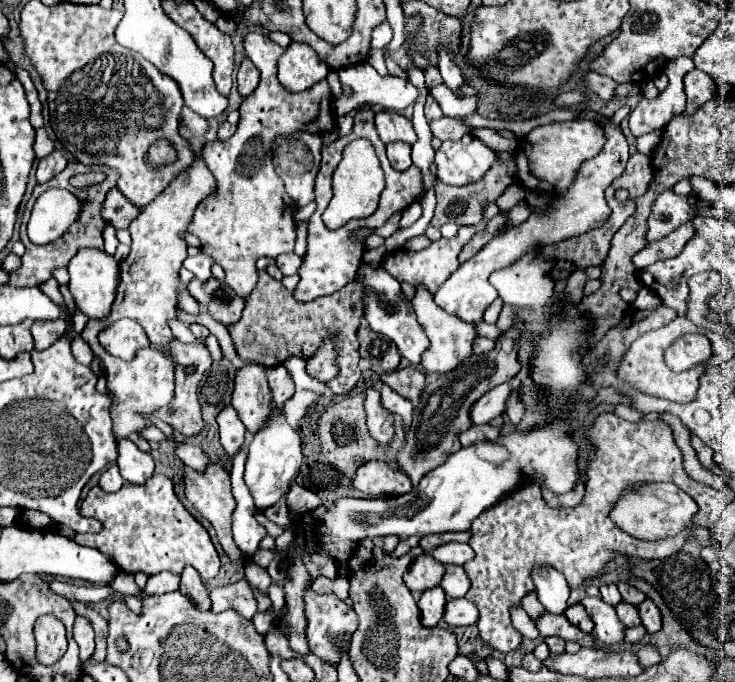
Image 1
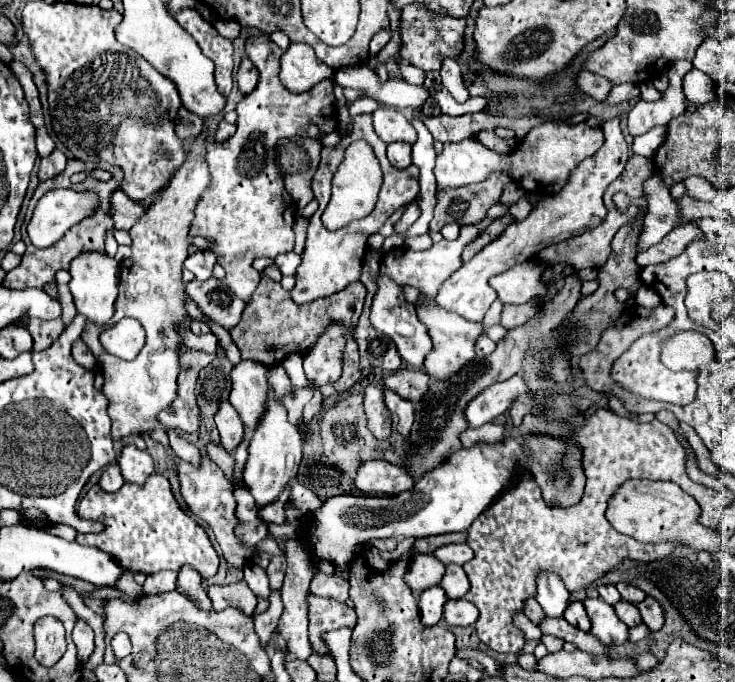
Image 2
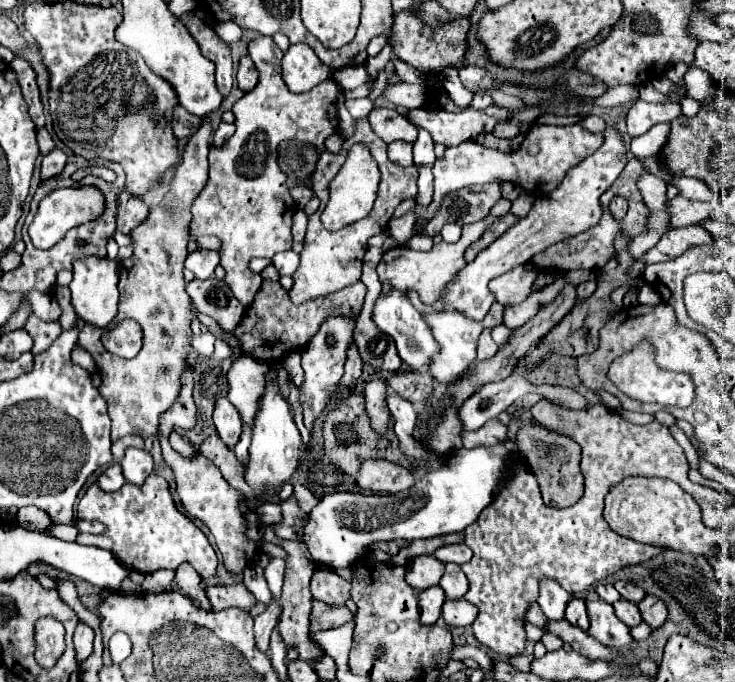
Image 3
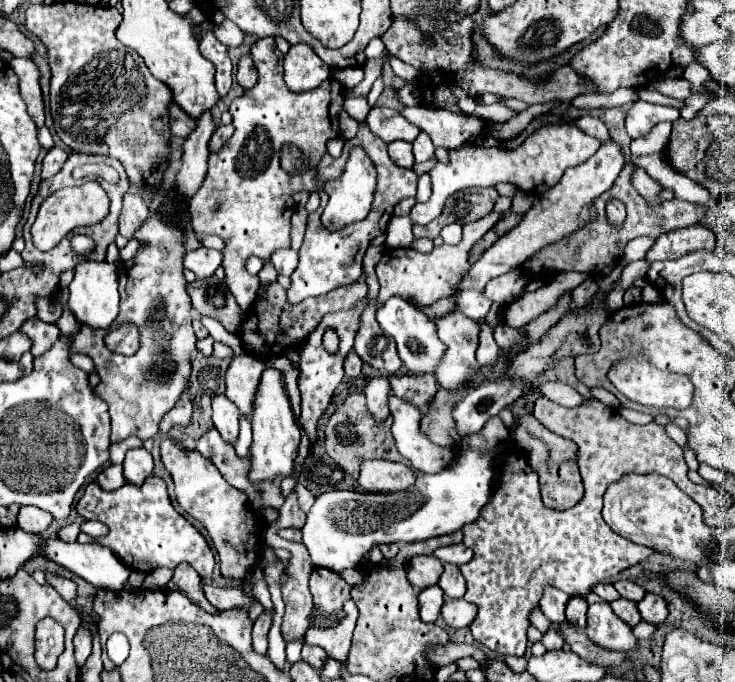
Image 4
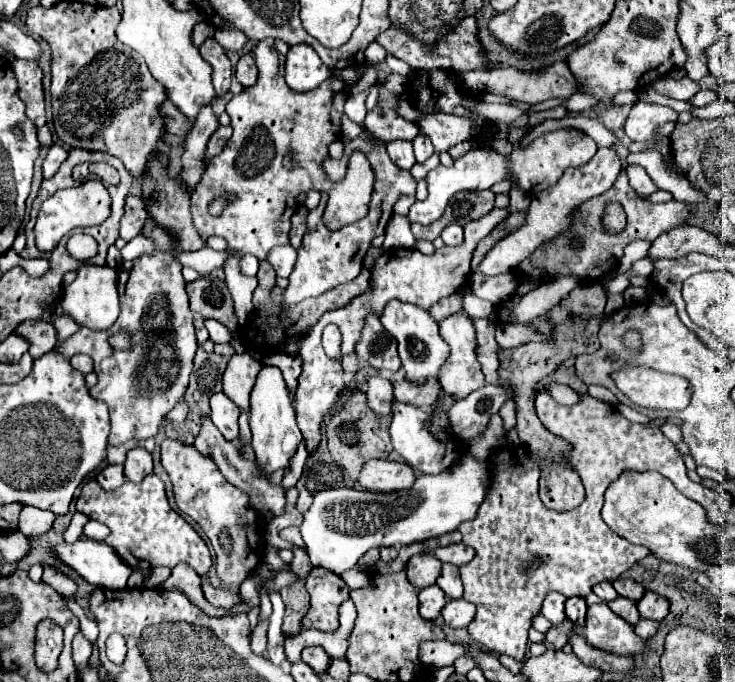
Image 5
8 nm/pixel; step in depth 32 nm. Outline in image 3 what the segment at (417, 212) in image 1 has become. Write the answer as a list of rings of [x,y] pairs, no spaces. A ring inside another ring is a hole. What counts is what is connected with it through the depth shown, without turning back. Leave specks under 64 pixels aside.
[[[410,208],[402,218],[396,218],[396,220],[390,222],[390,236],[398,242],[408,240],[410,234],[412,234],[410,230],[412,230],[414,222],[416,222],[416,214],[414,214],[414,208]]]

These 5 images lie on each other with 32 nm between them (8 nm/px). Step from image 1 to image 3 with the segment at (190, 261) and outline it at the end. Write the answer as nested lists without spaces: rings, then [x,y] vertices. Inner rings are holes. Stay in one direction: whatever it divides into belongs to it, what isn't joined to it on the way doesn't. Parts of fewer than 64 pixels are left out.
[[[196,250],[186,257],[184,266],[193,271],[196,279],[206,280],[214,275],[214,266],[218,266],[218,254],[214,250]]]

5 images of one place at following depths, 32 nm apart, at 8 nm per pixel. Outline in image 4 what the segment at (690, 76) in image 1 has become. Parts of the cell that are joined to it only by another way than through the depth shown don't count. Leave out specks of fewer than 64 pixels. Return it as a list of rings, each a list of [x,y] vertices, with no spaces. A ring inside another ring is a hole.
[[[696,60],[686,66],[684,78],[690,82],[692,94],[706,94],[706,92],[710,92],[710,90],[706,88],[706,80],[710,78],[710,74],[708,74],[708,70],[706,70],[704,66],[696,64]]]

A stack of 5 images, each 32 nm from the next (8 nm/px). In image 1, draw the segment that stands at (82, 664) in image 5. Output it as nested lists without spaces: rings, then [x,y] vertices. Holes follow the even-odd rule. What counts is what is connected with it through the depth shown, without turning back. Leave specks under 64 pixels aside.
[[[76,616],[74,640],[80,646],[80,662],[90,660],[90,656],[94,654],[94,630],[92,630],[92,624],[88,622],[88,618]]]

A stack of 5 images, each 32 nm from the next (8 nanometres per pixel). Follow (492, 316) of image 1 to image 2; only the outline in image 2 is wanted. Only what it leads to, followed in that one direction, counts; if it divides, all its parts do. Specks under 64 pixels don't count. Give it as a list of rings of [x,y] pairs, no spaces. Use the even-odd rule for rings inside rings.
[[[422,294],[418,296],[418,320],[428,328],[428,334],[432,336],[432,352],[424,358],[424,368],[430,376],[436,376],[438,380],[440,378],[448,378],[452,376],[452,372],[458,372],[464,364],[468,364],[468,360],[472,360],[476,356],[474,352],[474,344],[476,344],[476,338],[482,334],[482,328],[484,326],[493,326],[499,324],[500,316],[503,309],[503,304],[499,299],[496,299],[487,313],[485,314],[482,322],[468,322],[468,320],[460,320],[460,316],[456,316],[454,312],[444,312],[440,310],[434,300],[428,300],[428,298],[422,298]]]

